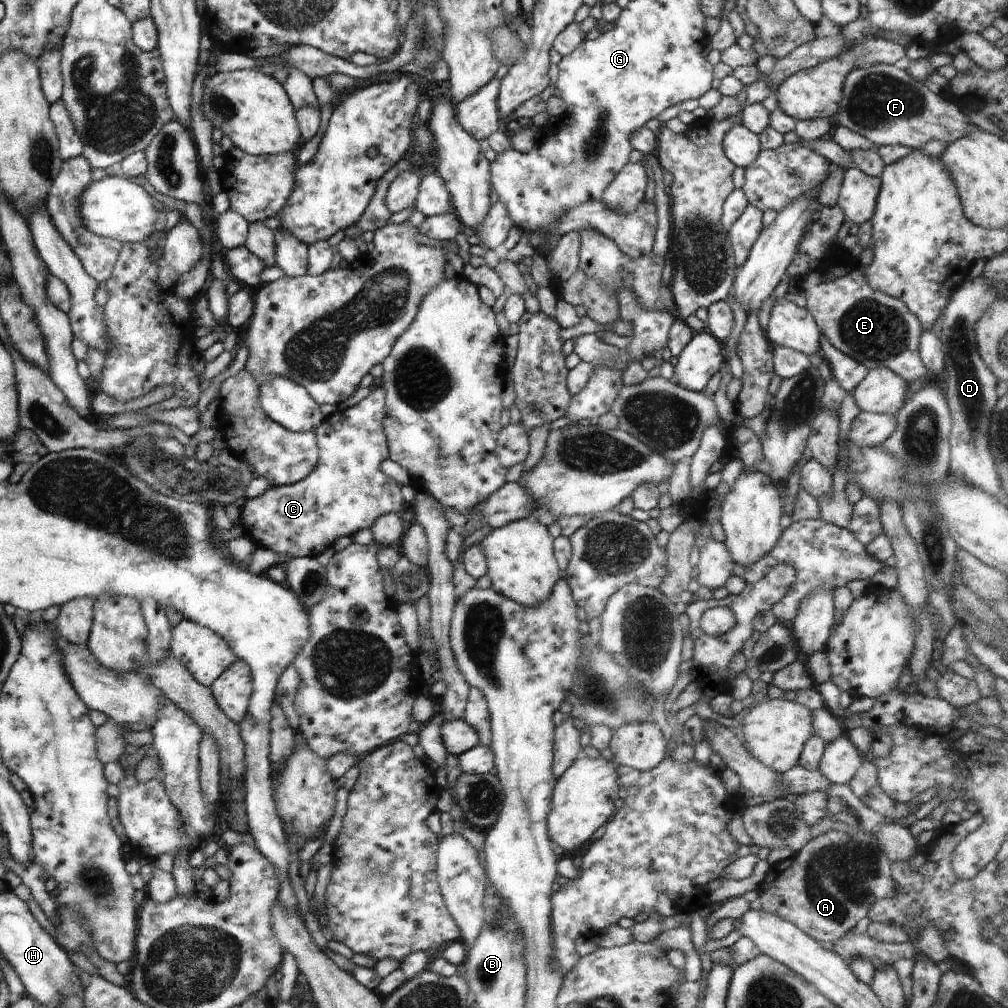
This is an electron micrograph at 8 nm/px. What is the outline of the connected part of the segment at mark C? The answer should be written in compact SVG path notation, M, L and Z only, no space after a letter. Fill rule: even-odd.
M378 388L356 406L324 417L322 425L312 431L317 441L319 456L310 475L292 485L270 487L257 498L246 498L239 510L239 524L247 533L246 536L256 546L287 555L289 560L313 557L331 547L338 538L352 538L361 530L372 529L376 520L383 515L401 514L405 503L401 494L402 486L381 470L382 462L389 458L389 449L383 432L383 424L387 418L385 409L385 393L383 389Z

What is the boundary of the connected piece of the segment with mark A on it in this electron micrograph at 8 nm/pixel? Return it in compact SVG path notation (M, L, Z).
M856 824L850 834L832 829L811 839L794 856L771 865L756 891L764 913L790 922L820 943L834 943L867 916L876 899L893 898L897 885L892 881L890 866L873 832L863 832Z

